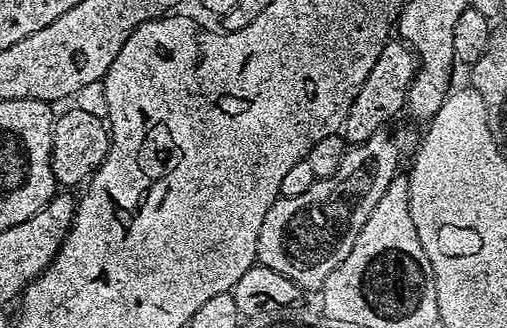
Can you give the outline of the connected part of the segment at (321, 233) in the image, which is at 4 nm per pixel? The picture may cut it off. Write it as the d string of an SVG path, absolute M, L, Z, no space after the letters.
M385 127L365 143L348 147L337 174L316 180L305 194L297 194L297 198L280 196L269 214L265 214L265 222L261 222L261 234L257 238L258 263L277 270L277 274L285 274L300 290L322 289L325 278L329 278L329 274L345 262L349 250L353 250L357 234L361 234L365 222L369 222L369 214L373 214L377 202L385 198L389 182L400 175L403 159L406 156L408 159L420 143L419 132L394 128Z

